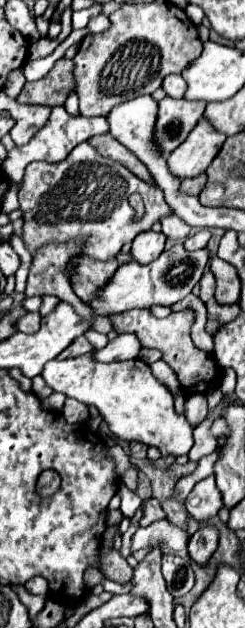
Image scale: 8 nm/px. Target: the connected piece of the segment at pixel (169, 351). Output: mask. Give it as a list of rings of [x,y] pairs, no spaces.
[[[139,308],[139,310],[127,310],[123,314],[109,316],[109,320],[113,322],[113,330],[115,332],[131,332],[131,334],[135,334],[139,338],[141,346],[161,350],[163,360],[177,372],[179,382],[183,384],[185,392],[189,392],[189,394],[193,394],[193,392],[207,392],[207,390],[213,390],[215,386],[219,386],[221,376],[223,376],[223,368],[217,366],[217,362],[211,360],[211,356],[207,352],[199,350],[193,344],[191,336],[189,336],[189,328],[195,322],[195,312],[193,310],[171,312],[167,318],[159,320],[149,310]]]

